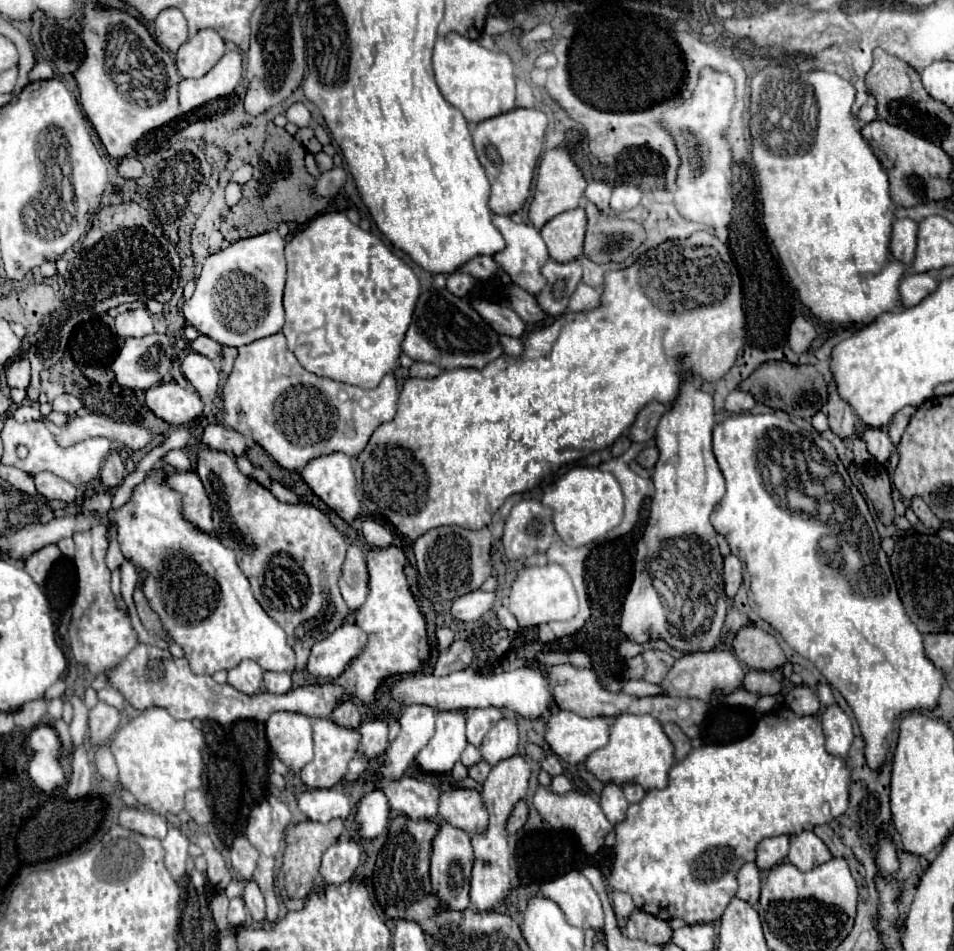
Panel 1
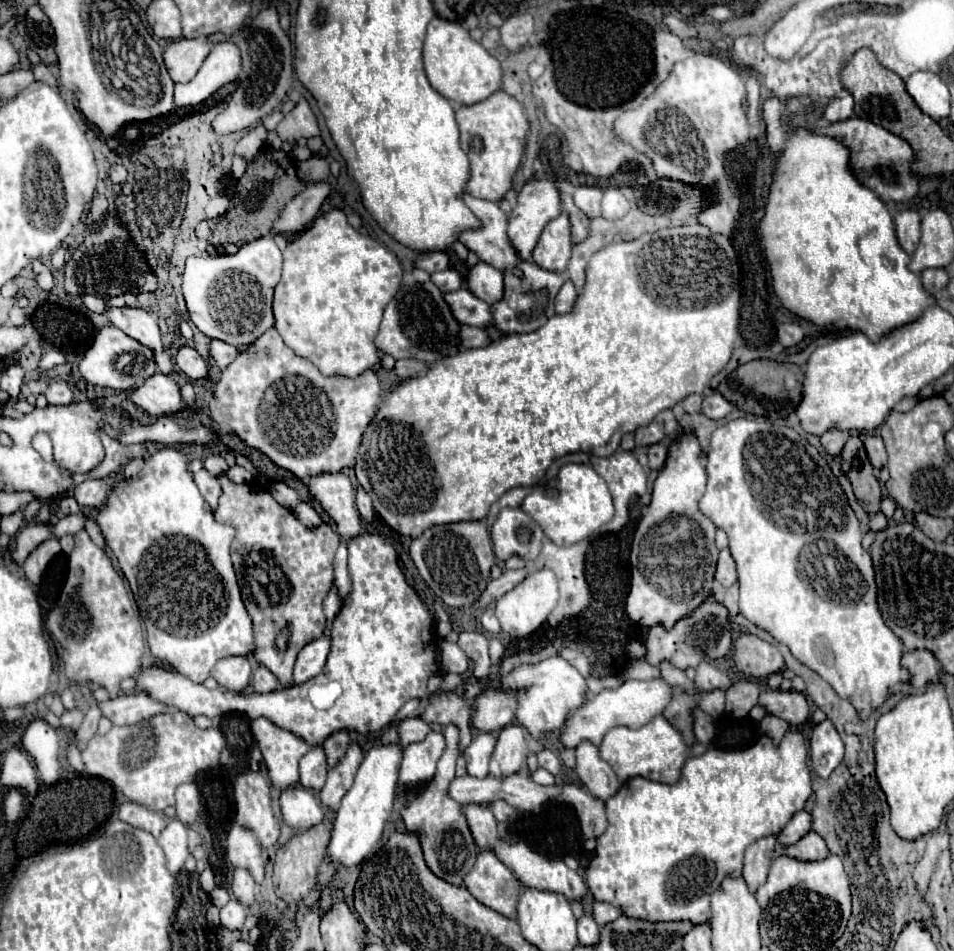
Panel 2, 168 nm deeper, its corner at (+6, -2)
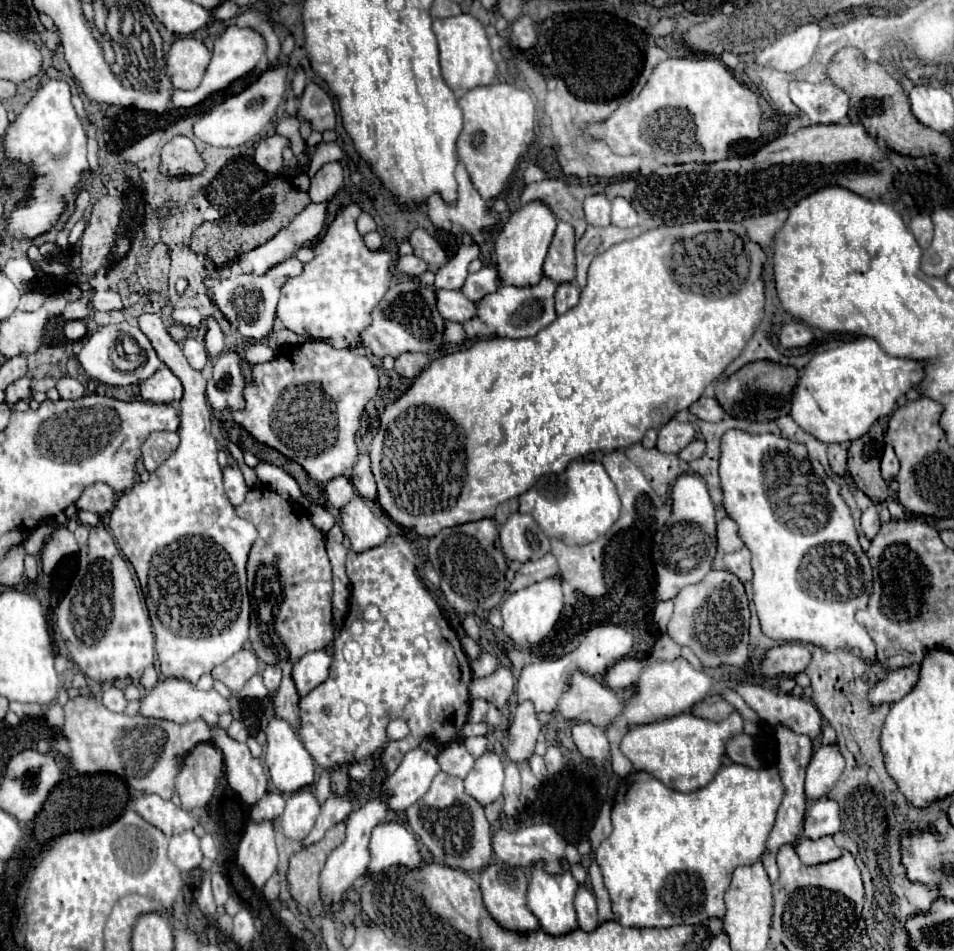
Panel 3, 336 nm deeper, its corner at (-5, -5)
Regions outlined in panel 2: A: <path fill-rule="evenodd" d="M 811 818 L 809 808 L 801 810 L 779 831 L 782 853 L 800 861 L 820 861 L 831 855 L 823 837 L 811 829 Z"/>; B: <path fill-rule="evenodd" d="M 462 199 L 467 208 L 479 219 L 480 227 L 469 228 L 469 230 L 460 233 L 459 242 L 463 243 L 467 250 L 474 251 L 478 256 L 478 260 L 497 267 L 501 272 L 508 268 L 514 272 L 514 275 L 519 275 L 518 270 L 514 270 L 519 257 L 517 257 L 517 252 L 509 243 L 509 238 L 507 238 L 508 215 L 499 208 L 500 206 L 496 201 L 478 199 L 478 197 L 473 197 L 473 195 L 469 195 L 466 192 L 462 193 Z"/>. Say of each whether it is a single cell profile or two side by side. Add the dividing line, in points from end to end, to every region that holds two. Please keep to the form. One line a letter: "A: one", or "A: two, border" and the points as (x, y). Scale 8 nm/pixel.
A: two, border (812, 830), (809, 830), (792, 844), (782, 847)
B: one

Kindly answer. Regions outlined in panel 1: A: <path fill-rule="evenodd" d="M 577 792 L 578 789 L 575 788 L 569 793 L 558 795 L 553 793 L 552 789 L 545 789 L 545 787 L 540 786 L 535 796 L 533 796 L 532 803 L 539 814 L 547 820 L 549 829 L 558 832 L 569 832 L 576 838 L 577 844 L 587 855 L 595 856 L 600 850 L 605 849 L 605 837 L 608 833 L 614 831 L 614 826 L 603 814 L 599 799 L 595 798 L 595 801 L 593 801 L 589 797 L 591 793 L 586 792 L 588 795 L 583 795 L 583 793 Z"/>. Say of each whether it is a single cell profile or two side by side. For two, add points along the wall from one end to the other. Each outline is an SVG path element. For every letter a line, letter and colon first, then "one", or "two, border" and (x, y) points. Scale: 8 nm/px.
A: one

